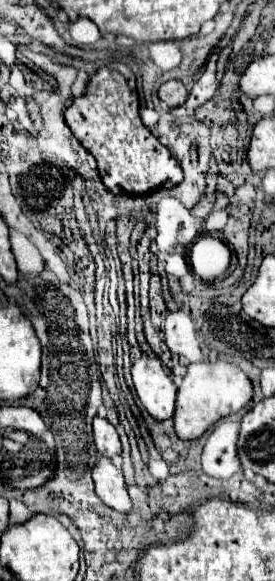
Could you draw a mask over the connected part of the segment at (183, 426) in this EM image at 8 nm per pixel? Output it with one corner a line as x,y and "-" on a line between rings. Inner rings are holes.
220,358
214,362
190,364
182,380
182,386
178,388
174,430
182,440
200,438
220,418
236,414
240,408
244,408
250,402
250,398
252,398
252,382
234,362

